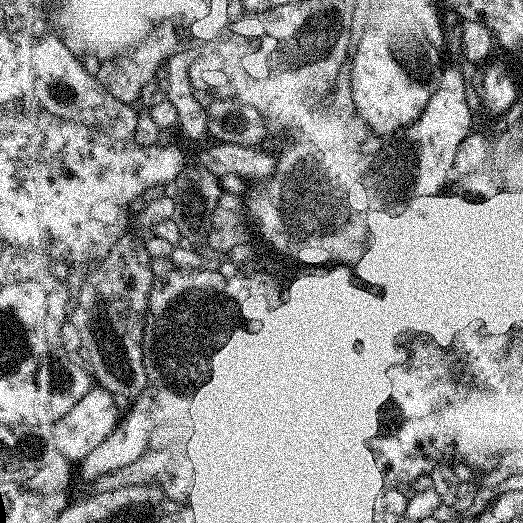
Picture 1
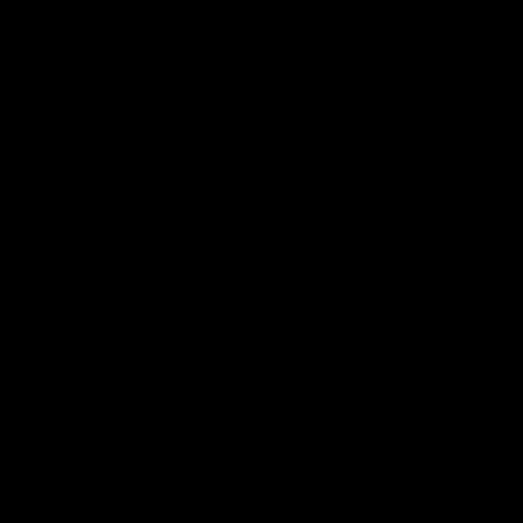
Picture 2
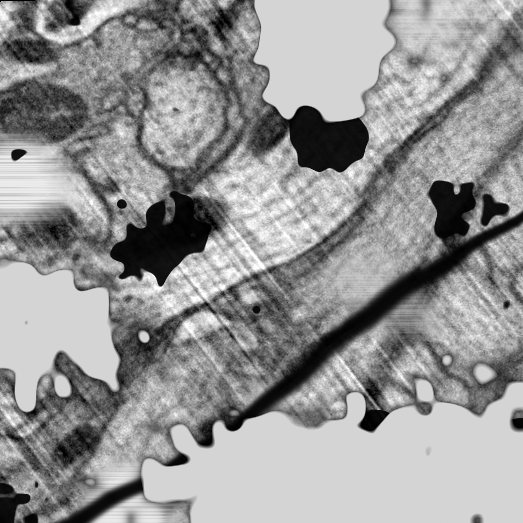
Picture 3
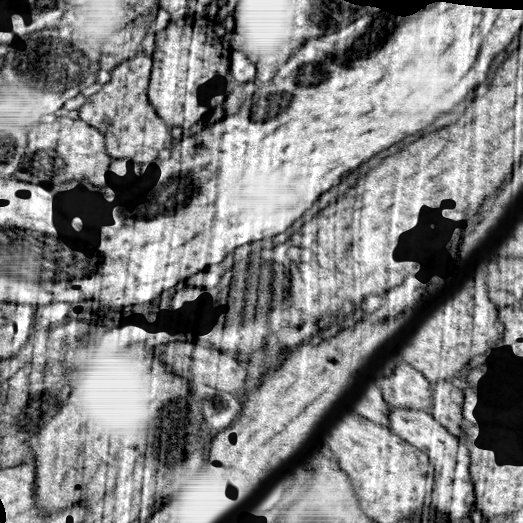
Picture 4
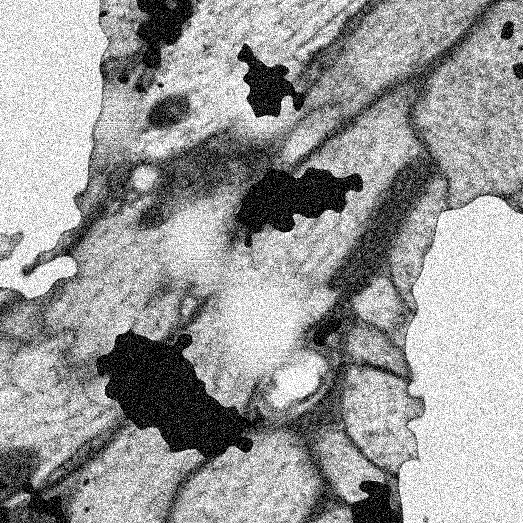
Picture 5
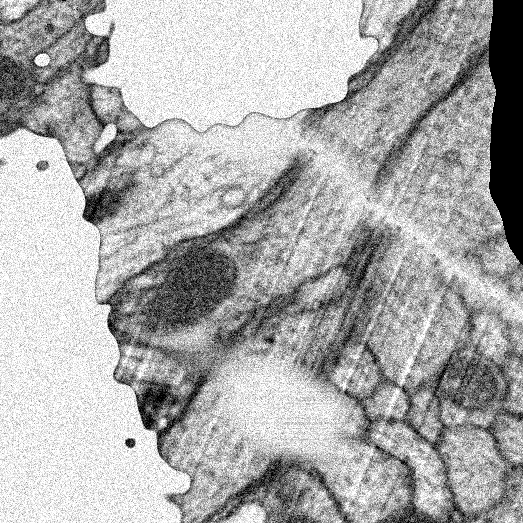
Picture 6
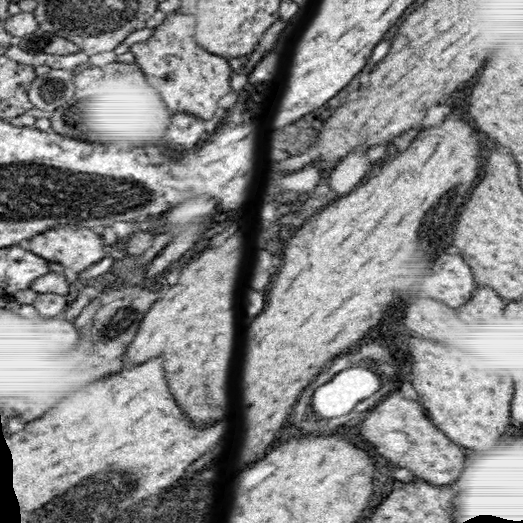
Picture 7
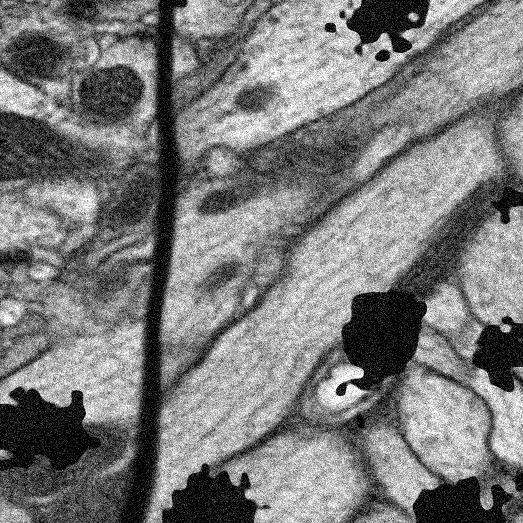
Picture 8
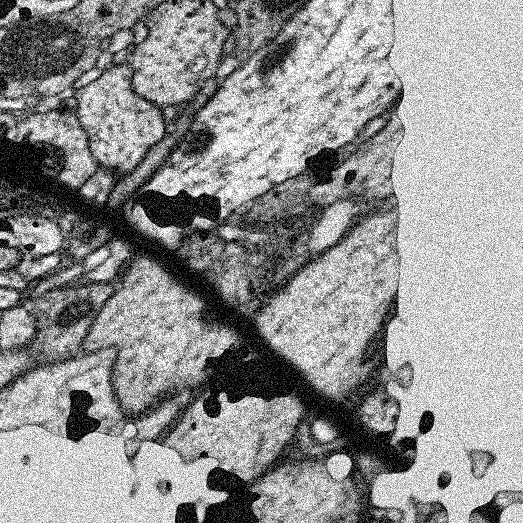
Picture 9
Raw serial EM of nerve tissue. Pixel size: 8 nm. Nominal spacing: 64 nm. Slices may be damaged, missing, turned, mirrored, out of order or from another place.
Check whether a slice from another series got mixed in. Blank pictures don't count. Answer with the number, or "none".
1

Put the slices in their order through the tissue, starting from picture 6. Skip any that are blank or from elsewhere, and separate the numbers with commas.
6, 4, 3, 7, 9, 8, 5

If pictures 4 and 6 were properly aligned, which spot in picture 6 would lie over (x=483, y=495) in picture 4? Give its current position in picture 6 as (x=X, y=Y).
(x=463, y=500)

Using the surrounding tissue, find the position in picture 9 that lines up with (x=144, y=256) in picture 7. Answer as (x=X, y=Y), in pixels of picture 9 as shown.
(x=95, y=251)

